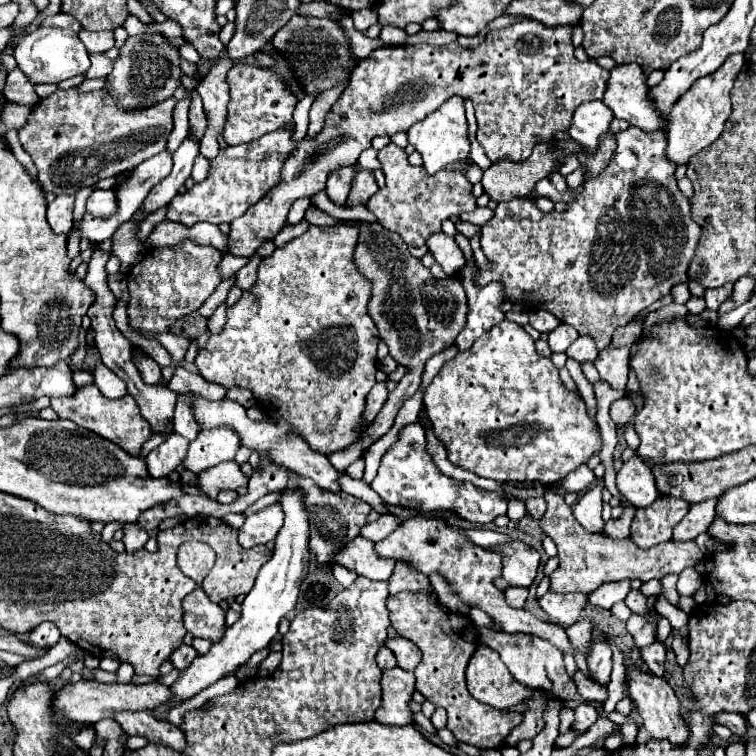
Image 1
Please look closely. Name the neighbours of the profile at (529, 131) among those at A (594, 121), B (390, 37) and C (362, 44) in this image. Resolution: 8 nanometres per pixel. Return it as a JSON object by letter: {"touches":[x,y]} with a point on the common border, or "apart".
{"A":{"touches":[578,107]},"B":{"touches":[394,45]},"C":{"touches":[371,53]}}

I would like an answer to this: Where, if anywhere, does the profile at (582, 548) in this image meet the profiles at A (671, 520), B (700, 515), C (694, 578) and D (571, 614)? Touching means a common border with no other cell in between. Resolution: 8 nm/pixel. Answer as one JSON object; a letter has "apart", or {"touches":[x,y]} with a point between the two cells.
{"A":{"touches":[664,541]},"B":{"touches":[683,540]},"C":{"touches":[685,568]},"D":{"touches":[569,592]}}

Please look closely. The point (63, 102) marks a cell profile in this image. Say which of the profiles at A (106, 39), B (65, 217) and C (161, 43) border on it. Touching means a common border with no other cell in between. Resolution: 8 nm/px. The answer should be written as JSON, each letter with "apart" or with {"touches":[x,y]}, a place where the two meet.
{"A":"apart","B":{"touches":[65,194]},"C":{"touches":[132,110]}}

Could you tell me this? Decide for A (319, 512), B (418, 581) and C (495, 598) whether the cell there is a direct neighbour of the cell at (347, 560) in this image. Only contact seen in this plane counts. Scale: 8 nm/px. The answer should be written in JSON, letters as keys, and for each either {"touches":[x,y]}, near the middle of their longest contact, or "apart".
{"A":{"touches":[347,545]},"B":{"touches":[392,571]},"C":{"touches":[381,556]}}

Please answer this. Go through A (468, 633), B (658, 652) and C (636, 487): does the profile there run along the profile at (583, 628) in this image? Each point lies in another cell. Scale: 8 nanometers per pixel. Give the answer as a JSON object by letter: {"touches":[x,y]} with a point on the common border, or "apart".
{"A":"apart","B":"apart","C":"apart"}

